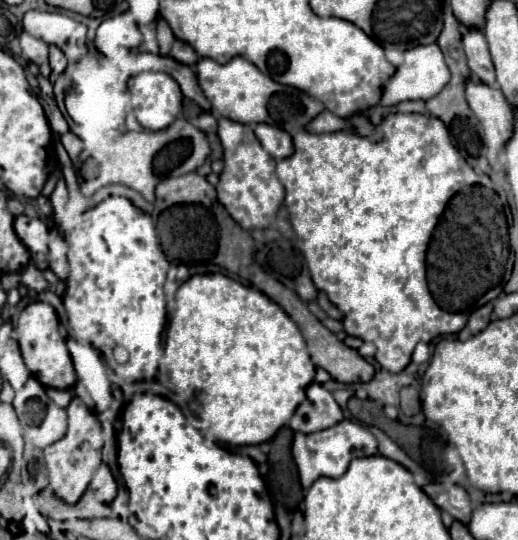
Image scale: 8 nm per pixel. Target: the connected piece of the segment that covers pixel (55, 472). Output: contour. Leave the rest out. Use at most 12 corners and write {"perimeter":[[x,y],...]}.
{"perimeter":[[80,398],[66,436],[44,448],[50,486],[76,504],[100,464],[104,438]]}

